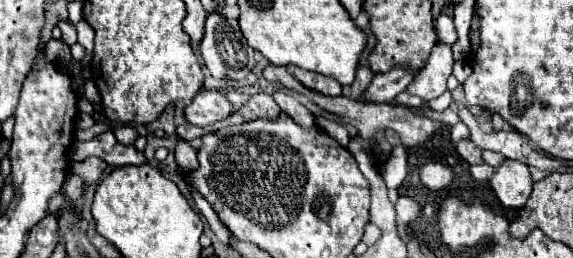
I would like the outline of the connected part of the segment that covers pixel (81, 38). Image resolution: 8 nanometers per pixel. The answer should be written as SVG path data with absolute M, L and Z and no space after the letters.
M80 20L76 24L76 32L78 32L78 42L86 48L86 58L82 60L82 64L88 66L88 62L92 60L92 52L94 52L94 30L90 28L86 20Z

